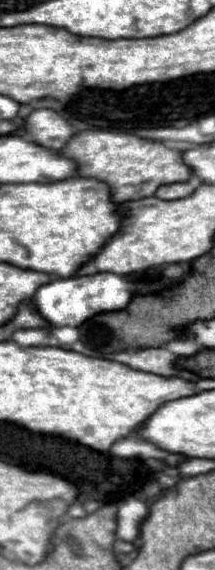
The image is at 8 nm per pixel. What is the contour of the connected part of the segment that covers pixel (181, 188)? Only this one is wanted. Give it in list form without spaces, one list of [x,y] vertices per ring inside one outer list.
[[[186,180],[186,182],[176,182],[176,184],[166,184],[162,188],[158,188],[156,196],[162,200],[178,200],[178,198],[186,198],[194,192],[196,182]]]

